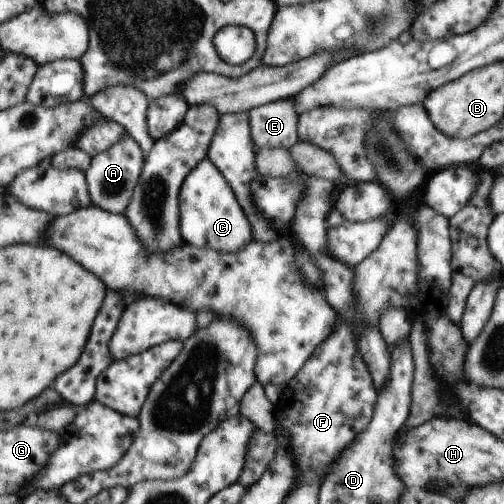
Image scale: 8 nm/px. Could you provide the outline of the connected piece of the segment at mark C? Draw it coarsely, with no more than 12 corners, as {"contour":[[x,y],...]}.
{"contour":[[206,157],[180,192],[189,245],[236,252],[252,227]]}

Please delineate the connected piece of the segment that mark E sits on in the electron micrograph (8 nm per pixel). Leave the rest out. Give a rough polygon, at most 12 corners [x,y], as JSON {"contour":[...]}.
{"contour":[[293,98],[247,112],[256,152],[294,146]]}

